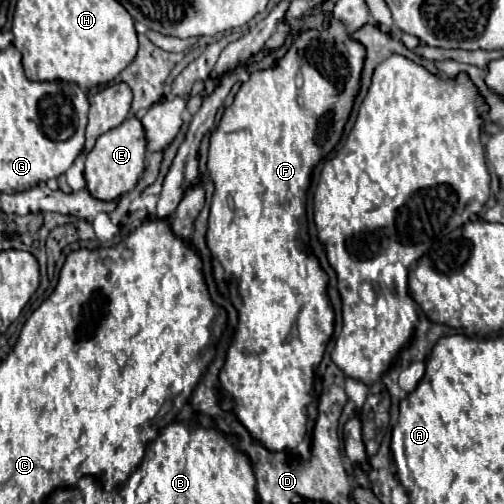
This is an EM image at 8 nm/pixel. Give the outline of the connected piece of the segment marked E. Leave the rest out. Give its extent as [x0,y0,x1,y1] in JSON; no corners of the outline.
[85,117,147,201]

